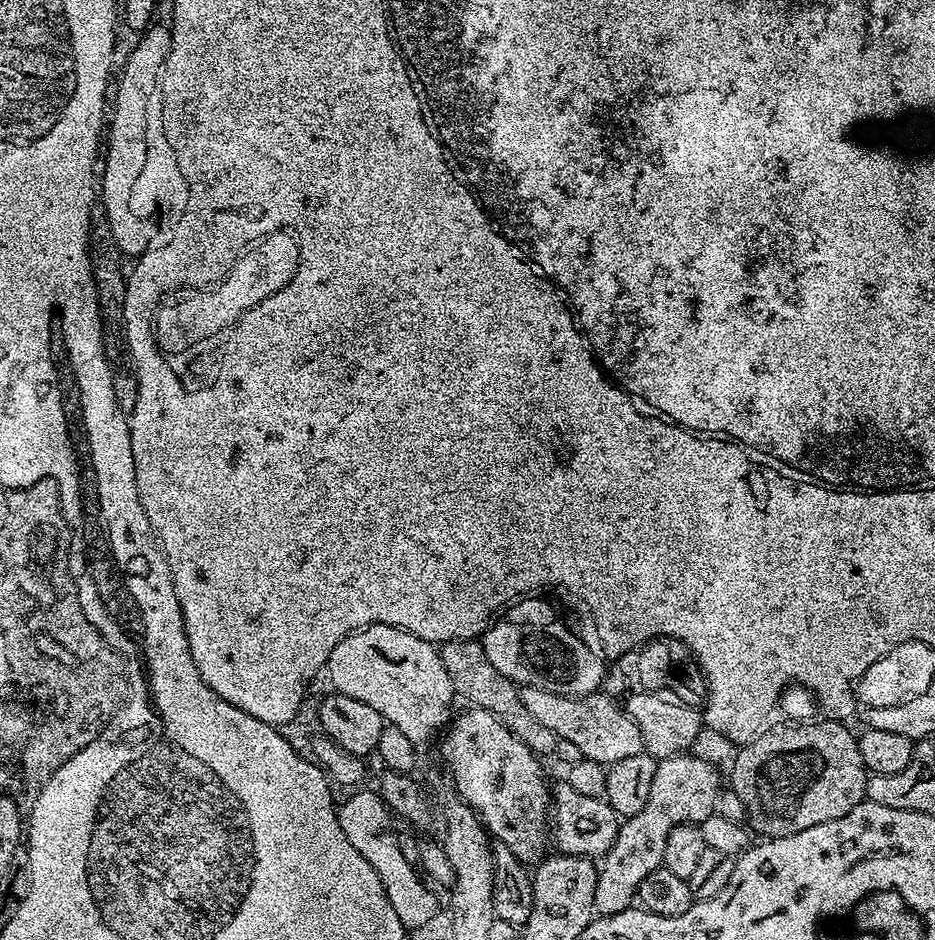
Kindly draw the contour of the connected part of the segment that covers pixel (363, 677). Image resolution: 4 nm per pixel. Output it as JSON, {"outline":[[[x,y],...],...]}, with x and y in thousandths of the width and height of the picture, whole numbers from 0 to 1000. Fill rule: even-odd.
{"outline":[[[398,664],[382,669],[357,687],[349,707],[349,717],[353,719],[354,731],[358,735],[399,751],[418,773],[429,777],[446,794],[453,794],[467,778],[468,781],[483,760],[481,751],[488,739],[481,719],[473,707],[470,690],[458,681],[416,664]]]}

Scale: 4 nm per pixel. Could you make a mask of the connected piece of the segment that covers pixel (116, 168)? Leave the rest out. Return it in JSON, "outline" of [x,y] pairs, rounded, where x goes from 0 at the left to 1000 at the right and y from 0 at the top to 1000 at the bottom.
{"outline":[[[164,24],[157,34],[153,35],[144,50],[143,55],[132,65],[133,73],[127,73],[126,84],[122,89],[122,102],[124,98],[124,116],[118,119],[118,135],[113,140],[113,162],[116,157],[116,171],[109,174],[109,216],[117,230],[118,245],[121,246],[121,260],[128,265],[134,273],[149,274],[158,267],[164,259],[163,247],[158,244],[158,238],[143,226],[141,219],[141,199],[145,196],[145,190],[153,188],[158,176],[158,152],[160,143],[164,140],[164,133],[158,133],[158,122],[163,119],[163,109],[168,105],[171,97],[171,84],[178,70],[178,62],[182,62],[182,49],[184,48],[184,32],[179,24]]]}

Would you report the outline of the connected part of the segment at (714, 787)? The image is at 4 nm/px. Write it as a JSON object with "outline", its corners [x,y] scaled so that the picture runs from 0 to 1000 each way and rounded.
{"outline":[[[740,802],[713,804],[703,812],[691,857],[664,876],[653,904],[641,916],[637,929],[637,970],[641,973],[661,972],[677,965],[687,943],[687,934],[707,922],[708,896],[721,879],[748,879],[765,865],[766,850],[772,841],[770,821],[759,810],[736,803]]]}

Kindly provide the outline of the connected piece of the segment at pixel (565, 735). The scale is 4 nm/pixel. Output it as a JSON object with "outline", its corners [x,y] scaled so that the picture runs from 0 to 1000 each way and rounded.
{"outline":[[[557,731],[556,741],[574,768],[580,768],[580,772],[593,777],[596,787],[616,790],[627,809],[649,815],[689,799],[687,777],[682,777],[678,764],[674,764],[671,755],[664,750],[662,753],[659,750],[662,748],[649,738],[602,740],[588,738],[588,734],[579,732]]]}

